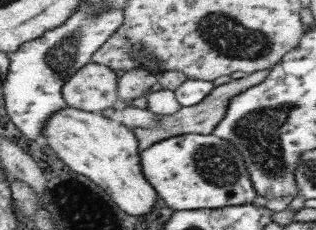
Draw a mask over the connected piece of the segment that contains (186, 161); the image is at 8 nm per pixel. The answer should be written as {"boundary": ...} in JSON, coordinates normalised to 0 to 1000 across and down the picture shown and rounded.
{"boundary":[[[674,583],[547,591],[453,648],[443,683],[462,778],[551,922],[759,896],[801,883],[813,852],[766,665]]]}

